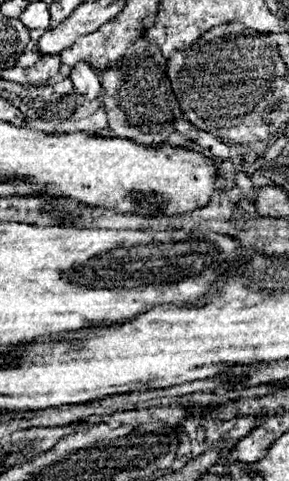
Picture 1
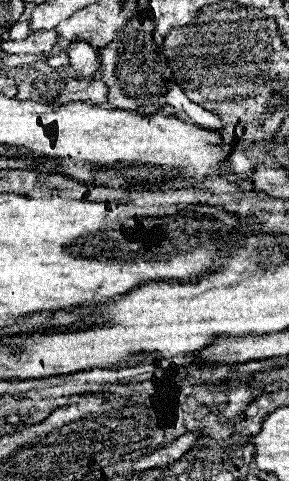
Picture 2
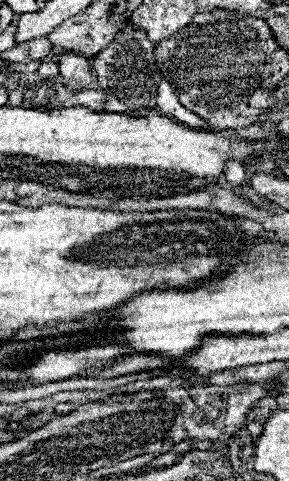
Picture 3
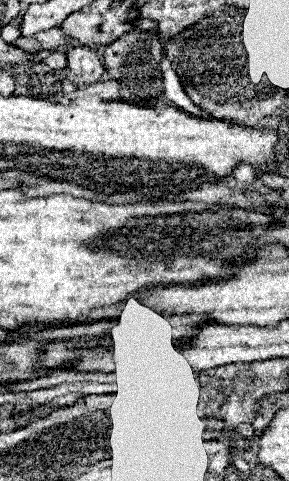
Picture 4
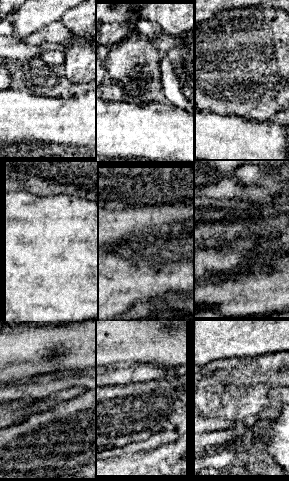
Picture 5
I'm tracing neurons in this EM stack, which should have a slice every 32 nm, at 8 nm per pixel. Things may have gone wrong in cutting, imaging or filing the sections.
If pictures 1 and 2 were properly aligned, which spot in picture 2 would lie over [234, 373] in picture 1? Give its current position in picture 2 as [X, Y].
[226, 349]

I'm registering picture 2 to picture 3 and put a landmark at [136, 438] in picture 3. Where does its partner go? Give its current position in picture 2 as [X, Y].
[138, 431]

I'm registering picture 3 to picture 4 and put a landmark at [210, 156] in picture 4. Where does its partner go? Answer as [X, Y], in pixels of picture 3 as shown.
[203, 161]

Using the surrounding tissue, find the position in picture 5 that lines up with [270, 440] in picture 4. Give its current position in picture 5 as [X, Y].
[272, 433]

